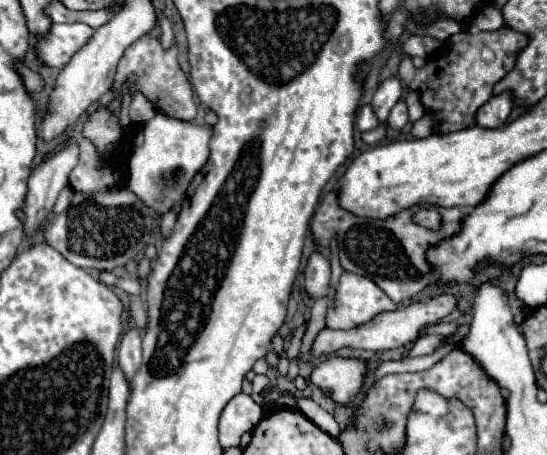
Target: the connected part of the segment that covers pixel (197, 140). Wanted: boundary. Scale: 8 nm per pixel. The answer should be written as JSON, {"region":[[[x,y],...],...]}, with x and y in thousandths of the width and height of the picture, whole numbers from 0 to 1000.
{"region":[[[289,248],[263,275],[263,319],[245,323],[234,354],[230,415],[245,420],[274,459],[303,468],[318,446],[329,446],[351,389],[380,354],[380,314],[388,284],[347,266],[329,266]]]}

